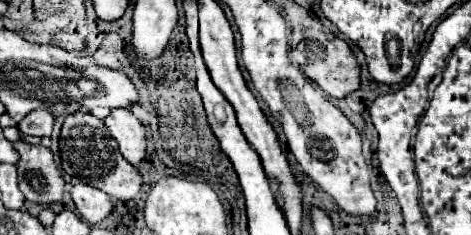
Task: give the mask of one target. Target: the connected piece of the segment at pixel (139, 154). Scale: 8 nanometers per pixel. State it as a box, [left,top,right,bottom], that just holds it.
[103,109,147,165]

